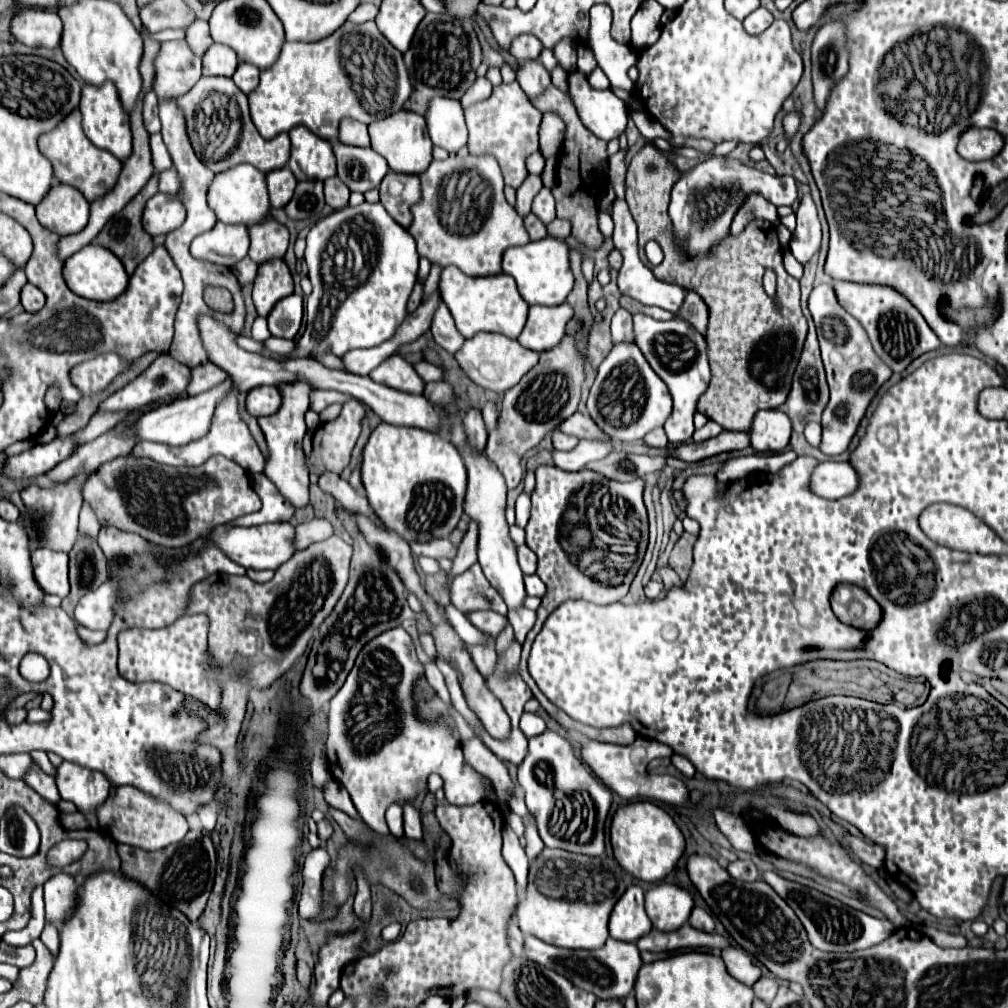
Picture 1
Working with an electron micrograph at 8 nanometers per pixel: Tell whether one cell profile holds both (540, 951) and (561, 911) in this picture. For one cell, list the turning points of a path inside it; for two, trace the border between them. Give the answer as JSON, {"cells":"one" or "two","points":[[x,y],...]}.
{"cells":"two","points":[[525,935],[532,935],[542,940],[542,942],[570,950],[597,950],[604,946],[609,937]]}

